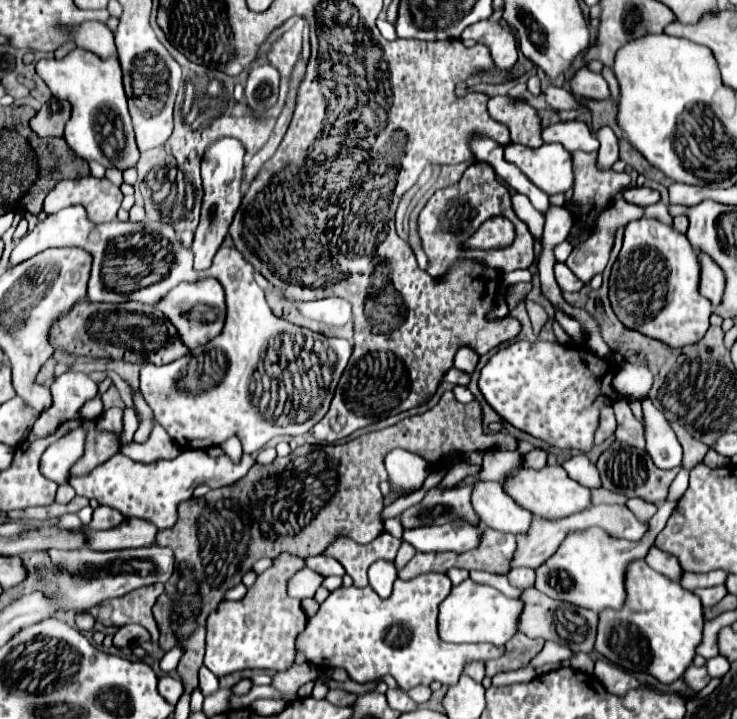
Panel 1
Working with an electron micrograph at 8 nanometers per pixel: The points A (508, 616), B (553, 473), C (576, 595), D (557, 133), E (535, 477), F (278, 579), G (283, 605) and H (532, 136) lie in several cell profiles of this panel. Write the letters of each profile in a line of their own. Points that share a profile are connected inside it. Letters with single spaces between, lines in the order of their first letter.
A
B E
C
D
F G
H

